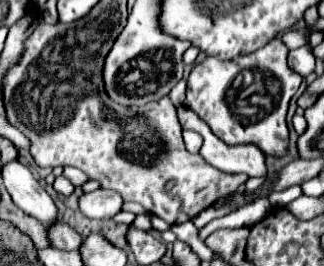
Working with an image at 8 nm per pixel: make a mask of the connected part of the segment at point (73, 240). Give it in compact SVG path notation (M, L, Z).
M56 222L54 228L48 228L48 238L54 244L54 248L62 250L78 250L82 246L82 236L64 222Z

